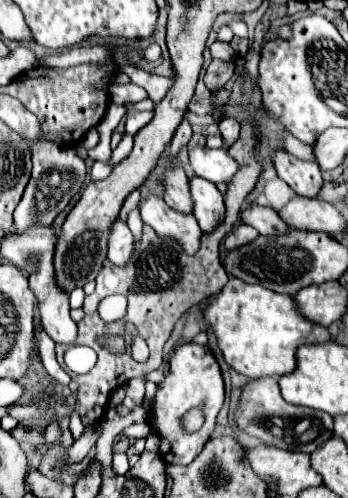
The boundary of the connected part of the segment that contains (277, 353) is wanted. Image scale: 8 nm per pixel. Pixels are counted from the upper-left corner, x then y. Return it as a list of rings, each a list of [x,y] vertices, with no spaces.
[[[238,278],[228,280],[218,298],[206,306],[204,318],[214,328],[218,346],[228,366],[248,378],[290,374],[296,370],[296,350],[302,344],[332,340],[324,326],[306,320],[296,310],[292,296],[276,294],[260,286],[250,286]]]

